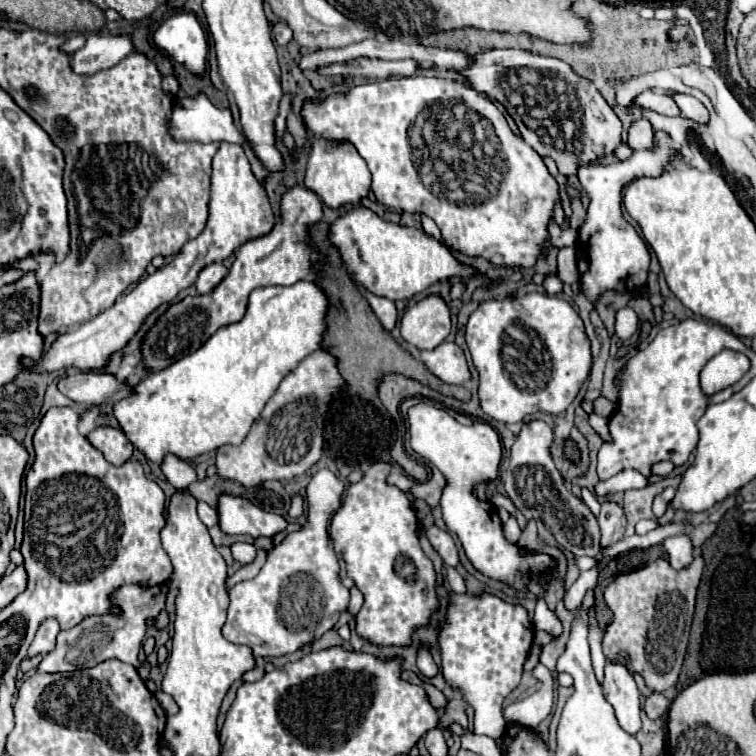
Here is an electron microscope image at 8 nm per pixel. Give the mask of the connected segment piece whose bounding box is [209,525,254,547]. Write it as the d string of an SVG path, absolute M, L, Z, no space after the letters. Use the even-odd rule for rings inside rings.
M217 525L209 529L209 535L211 535L211 539L213 539L213 543L215 543L217 547L221 547L221 545L223 545L223 547L231 547L233 543L237 542L254 543L254 539L249 535L235 535L235 537L229 537L229 535L225 535Z

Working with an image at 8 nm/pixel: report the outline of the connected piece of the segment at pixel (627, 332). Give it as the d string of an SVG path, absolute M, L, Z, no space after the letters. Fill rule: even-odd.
M623 307L615 313L615 333L619 339L629 339L639 327L639 317L631 307Z

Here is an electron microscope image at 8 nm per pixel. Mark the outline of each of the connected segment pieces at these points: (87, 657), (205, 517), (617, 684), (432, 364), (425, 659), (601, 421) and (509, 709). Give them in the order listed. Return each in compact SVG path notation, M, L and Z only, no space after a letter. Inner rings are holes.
M165 585L161 587L121 587L115 591L115 601L123 609L121 617L115 615L95 615L93 619L85 619L85 623L79 623L73 629L61 631L57 637L57 647L43 657L39 671L43 673L65 673L75 669L89 669L95 667L107 659L119 659L123 663L131 663L139 669L139 651L141 641L145 637L145 621L151 617L157 617L159 611L165 607Z
M201 503L199 507L201 507L201 509L199 509L199 511L201 511L201 513L199 513L199 515L201 515L201 521L207 523L207 527L215 525L215 523L217 523L217 511L213 511L213 507L209 507L207 503Z
M605 665L603 695L613 705L621 729L635 735L641 729L641 701L633 675L623 665Z
M443 341L431 351L421 351L419 359L425 363L425 367L437 375L441 381L451 385L463 385L471 379L471 373L467 369L467 361L463 355L463 349L457 343Z
M419 645L417 667L419 667L419 671L421 671L421 675L423 675L425 679L431 679L431 677L435 677L435 675L439 673L437 665L433 663L433 659L431 659L431 655L429 655L429 651L427 651L427 645Z
M591 413L591 415L589 415L589 423L591 423L591 427L593 427L595 431L599 429L597 433L601 433L603 439L609 437L609 435L607 435L607 419L605 419L605 417L599 417L597 413Z
M541 682L542 687L534 694L505 707L503 717L505 717L509 723L515 721L515 723L521 723L521 725L525 725L525 727L537 727L541 721L545 721L545 719L549 717L549 713L551 713L551 709L553 709L553 689L549 689L548 683Z

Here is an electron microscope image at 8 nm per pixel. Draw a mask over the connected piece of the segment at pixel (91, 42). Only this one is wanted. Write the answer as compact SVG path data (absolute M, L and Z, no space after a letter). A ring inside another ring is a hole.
M99 33L89 35L87 43L73 53L69 65L77 75L95 75L97 71L117 65L123 57L133 51L129 35L111 35Z

